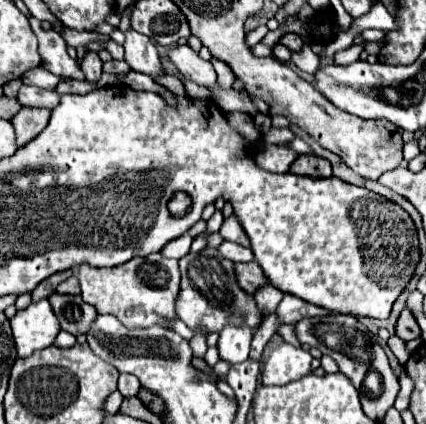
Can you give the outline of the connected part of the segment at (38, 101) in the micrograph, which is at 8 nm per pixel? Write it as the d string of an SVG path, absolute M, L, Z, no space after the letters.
M21 86L17 100L21 106L35 106L35 108L49 108L53 110L59 104L59 94L53 90L41 90L35 86Z

